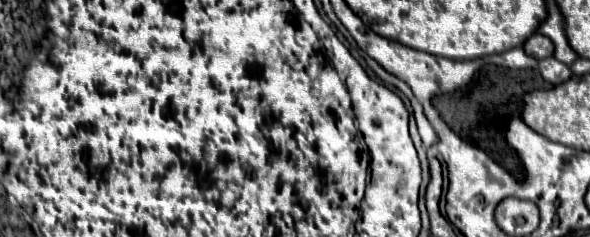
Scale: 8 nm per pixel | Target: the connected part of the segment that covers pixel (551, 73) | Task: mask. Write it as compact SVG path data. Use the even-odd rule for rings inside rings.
M544 58L544 60L540 60L540 74L542 74L542 78L546 82L550 82L554 86L566 82L568 78L572 78L572 70L566 64L558 62L556 58Z

